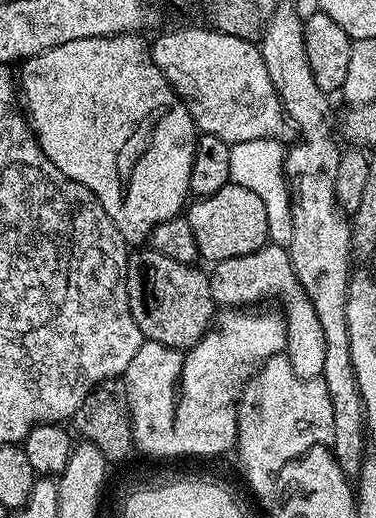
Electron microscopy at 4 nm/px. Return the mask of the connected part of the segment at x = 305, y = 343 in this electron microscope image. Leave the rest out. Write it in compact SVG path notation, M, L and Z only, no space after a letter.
M267 244L256 252L213 263L211 270L214 271L209 271L208 274L210 287L219 307L250 308L253 307L250 306L253 302L262 302L265 298L282 298L281 309L286 320L286 345L292 368L303 376L321 375L324 356L328 353L328 339L320 324L320 316L316 316L316 308L298 283L287 247Z

